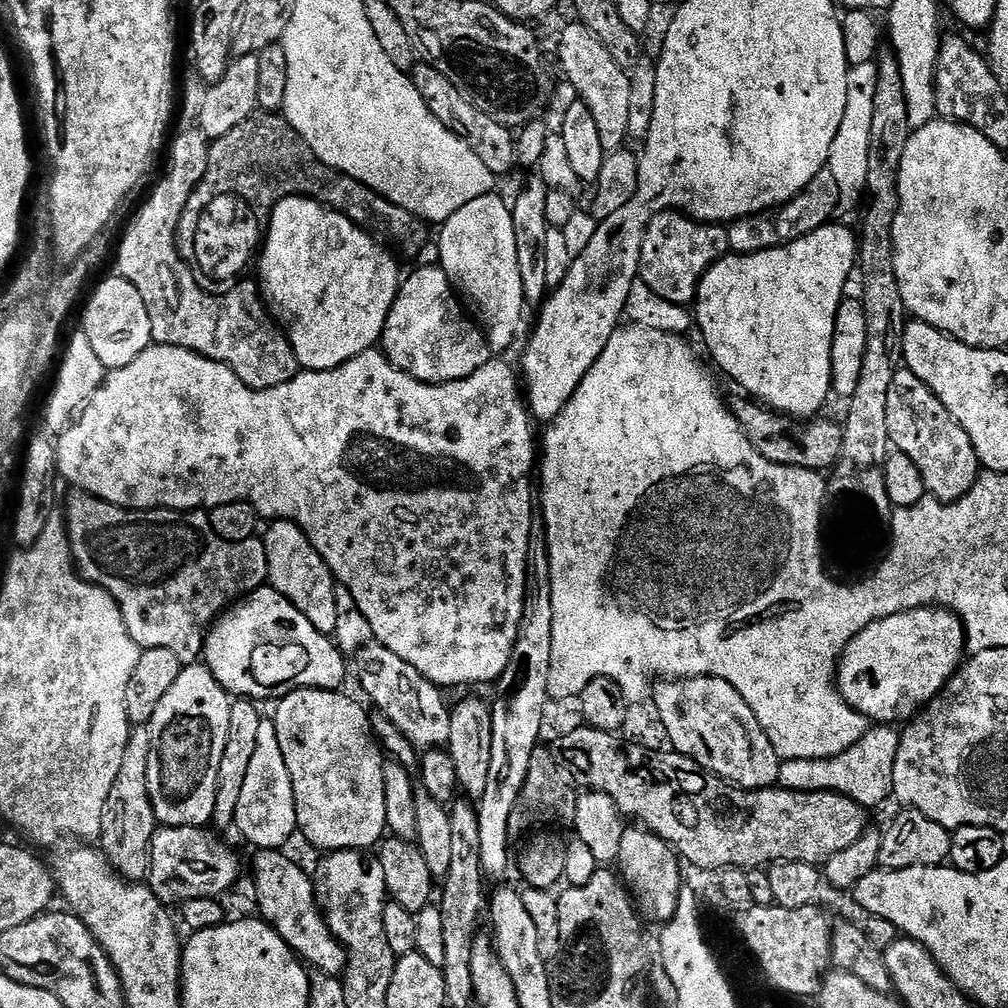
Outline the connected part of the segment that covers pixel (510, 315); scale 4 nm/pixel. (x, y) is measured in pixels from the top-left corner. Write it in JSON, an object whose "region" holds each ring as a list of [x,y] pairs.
{"region":[[[496,195],[474,198],[474,202],[466,202],[466,206],[447,213],[448,221],[440,228],[438,264],[484,329],[489,349],[504,354],[520,332],[526,305],[522,294],[522,274],[518,270],[512,210],[507,199],[504,201]]]}

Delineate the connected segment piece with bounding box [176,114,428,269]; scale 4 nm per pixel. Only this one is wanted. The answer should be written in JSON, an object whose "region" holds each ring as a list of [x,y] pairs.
{"region":[[[254,114],[242,122],[242,126],[234,126],[230,134],[222,134],[222,138],[211,141],[206,174],[190,194],[176,231],[176,248],[191,269],[196,265],[192,248],[200,212],[208,202],[224,192],[244,194],[265,233],[278,202],[287,196],[309,196],[311,200],[328,205],[361,228],[375,234],[381,241],[391,245],[401,257],[416,256],[428,244],[428,228],[416,217],[419,215],[413,209],[398,206],[362,182],[326,167],[316,157],[314,150],[310,150],[298,130],[294,130],[292,123],[280,114]]]}

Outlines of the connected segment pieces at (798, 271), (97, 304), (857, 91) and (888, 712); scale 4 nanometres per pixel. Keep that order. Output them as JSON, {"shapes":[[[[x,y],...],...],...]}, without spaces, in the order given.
{"shapes":[[[[829,222],[822,225],[818,230],[798,238],[794,242],[784,245],[783,248],[771,248],[761,252],[741,252],[739,254],[729,254],[723,256],[718,262],[714,262],[706,270],[704,277],[700,279],[700,285],[696,291],[694,301],[694,324],[704,335],[704,344],[708,347],[708,352],[712,355],[711,363],[721,368],[734,383],[740,388],[745,388],[747,395],[751,399],[767,406],[773,412],[783,412],[786,416],[807,421],[809,418],[816,418],[827,402],[828,396],[833,395],[832,391],[832,339],[834,338],[834,318],[838,314],[838,306],[846,299],[844,287],[848,284],[848,279],[854,276],[858,268],[858,236],[844,224]]],[[[113,274],[109,280],[102,281],[96,293],[89,298],[82,330],[107,370],[130,366],[130,362],[134,362],[134,358],[138,358],[138,354],[142,354],[153,343],[146,302],[142,302],[142,294],[134,290],[131,282],[119,274]]],[[[875,63],[857,68],[849,67],[848,85],[846,86],[846,114],[842,114],[842,126],[838,126],[838,134],[834,137],[834,146],[830,146],[830,158],[828,169],[838,185],[838,209],[841,213],[852,212],[861,204],[866,196],[868,183],[866,182],[866,170],[870,158],[870,121],[874,118],[874,86],[876,85]]],[[[925,606],[899,612],[885,620],[876,620],[858,634],[840,655],[836,669],[836,687],[840,696],[856,712],[880,726],[895,725],[895,720],[907,722],[934,699],[951,680],[966,656],[964,624],[955,612],[947,608]]]]}

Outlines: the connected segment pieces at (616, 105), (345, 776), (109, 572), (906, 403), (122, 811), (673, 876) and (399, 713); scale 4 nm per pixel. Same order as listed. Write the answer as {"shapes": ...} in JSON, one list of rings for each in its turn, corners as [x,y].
{"shapes":[[[[571,22],[564,28],[560,36],[560,68],[564,71],[566,79],[572,83],[572,88],[578,94],[580,101],[589,107],[594,120],[598,122],[599,137],[602,138],[602,146],[605,153],[616,152],[619,148],[625,147],[629,139],[628,123],[630,122],[630,75],[614,58],[610,58],[610,50],[594,38],[592,31],[579,22]]],[[[299,688],[282,697],[275,705],[274,713],[278,746],[282,746],[282,758],[286,758],[286,770],[290,770],[290,782],[294,786],[299,835],[304,835],[324,854],[347,848],[375,849],[388,832],[386,786],[382,782],[386,756],[372,730],[369,709],[342,693],[331,688]]],[[[77,491],[75,495],[66,511],[66,523],[70,550],[75,554],[76,570],[85,580],[97,584],[111,594],[114,602],[118,602],[126,630],[130,630],[130,638],[138,642],[141,650],[174,650],[181,665],[197,663],[204,650],[208,629],[216,623],[221,613],[268,584],[268,563],[263,539],[226,542],[214,534],[214,526],[210,526],[207,511],[170,508],[133,510],[107,504],[105,500],[99,500],[97,496],[90,496],[86,492]]],[[[910,371],[894,374],[890,394],[886,394],[886,430],[891,447],[918,466],[925,493],[941,504],[955,504],[975,486],[982,474],[970,434],[958,426],[950,410]]],[[[136,726],[129,731],[118,778],[114,778],[114,786],[110,786],[110,798],[106,798],[102,834],[98,841],[99,851],[107,856],[113,870],[133,882],[147,881],[148,867],[152,861],[152,839],[158,827],[154,806],[150,802],[146,770],[150,770],[150,734],[147,727]]],[[[640,826],[625,827],[618,872],[645,921],[667,922],[676,912],[682,887],[680,864],[682,865],[682,860],[676,849],[660,836],[655,836]]],[[[375,642],[363,644],[354,654],[354,676],[360,688],[372,699],[371,707],[396,726],[417,750],[443,749],[450,738],[450,704],[444,701],[445,693],[431,684],[410,662],[402,662],[394,650]]]]}

